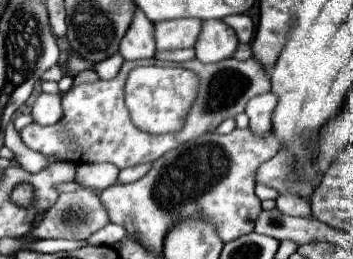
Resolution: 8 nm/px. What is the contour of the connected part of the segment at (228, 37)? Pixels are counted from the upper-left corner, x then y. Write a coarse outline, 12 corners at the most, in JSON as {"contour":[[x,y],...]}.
{"contour":[[204,21],[196,41],[202,63],[234,55],[238,37],[224,21]]}

